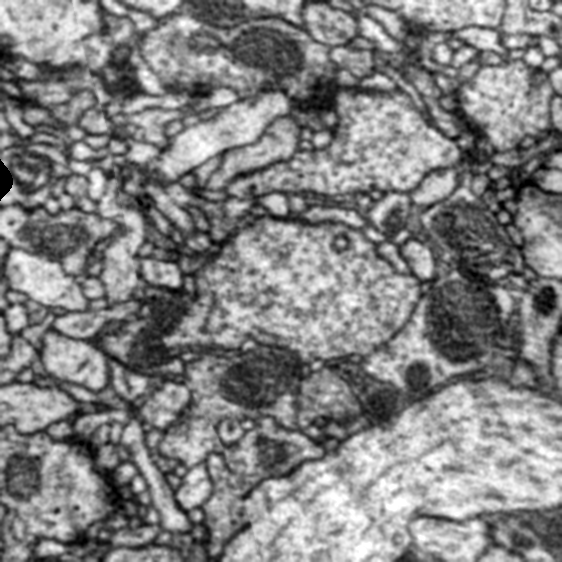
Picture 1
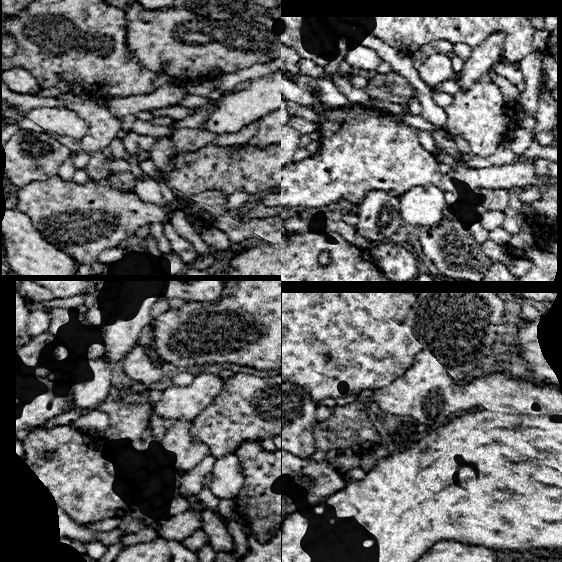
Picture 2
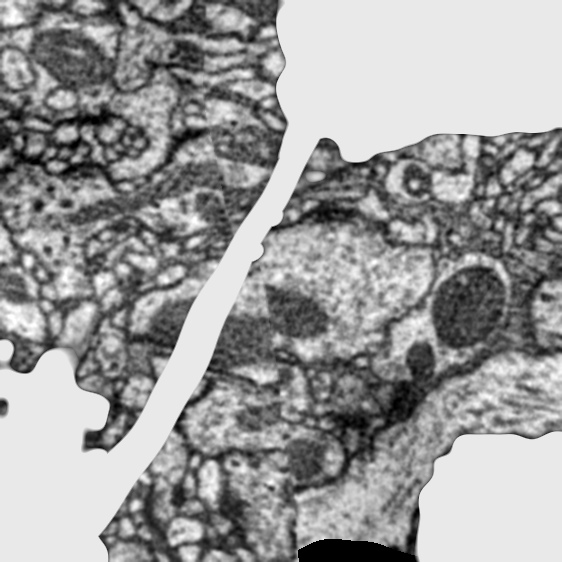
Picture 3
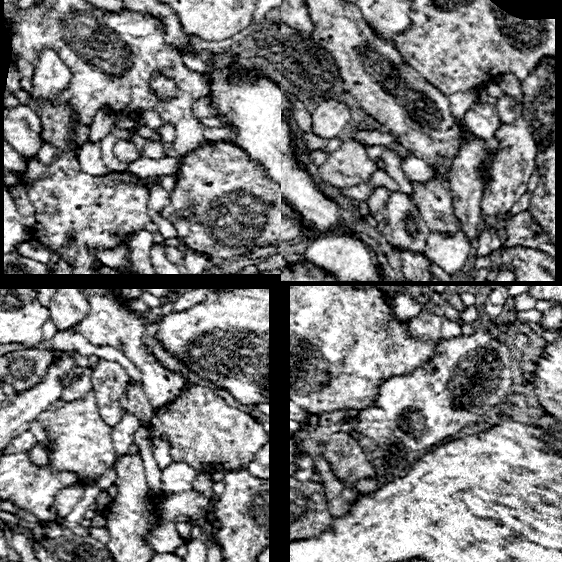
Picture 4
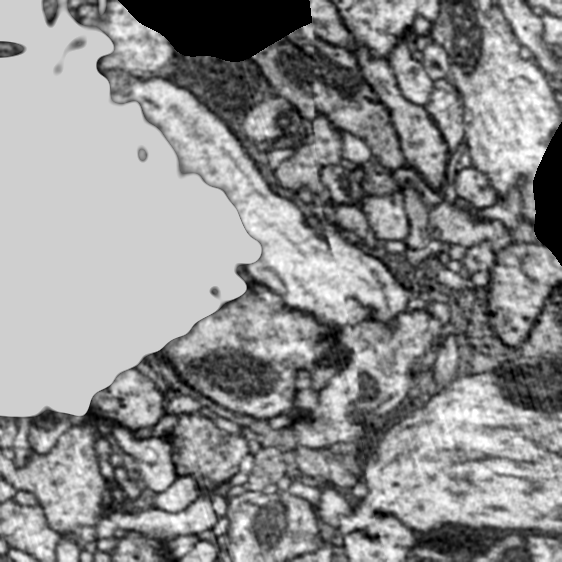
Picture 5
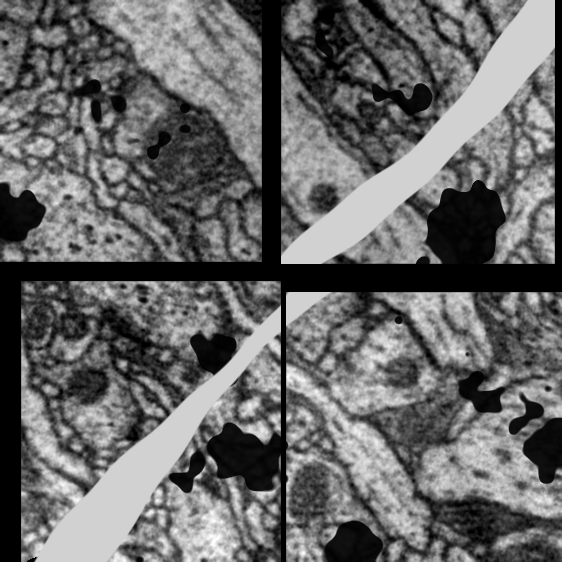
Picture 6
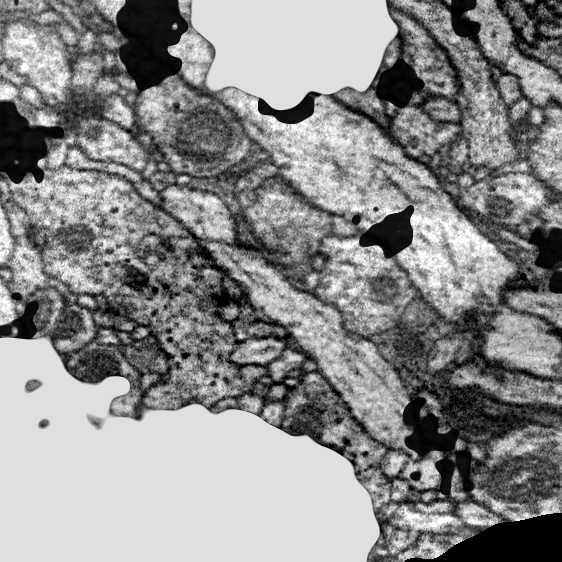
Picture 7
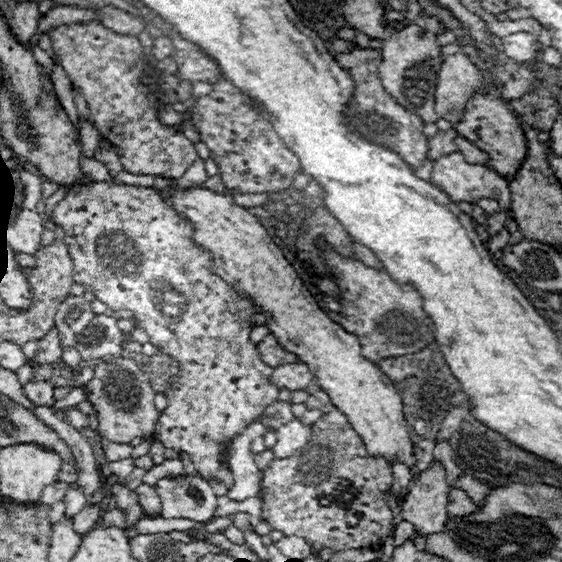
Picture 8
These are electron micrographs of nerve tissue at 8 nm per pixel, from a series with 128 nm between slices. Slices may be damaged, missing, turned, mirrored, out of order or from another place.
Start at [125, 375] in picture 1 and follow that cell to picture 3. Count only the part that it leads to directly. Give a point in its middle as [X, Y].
[89, 366]

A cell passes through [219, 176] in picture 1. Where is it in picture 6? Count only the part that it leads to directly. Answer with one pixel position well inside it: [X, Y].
[360, 66]

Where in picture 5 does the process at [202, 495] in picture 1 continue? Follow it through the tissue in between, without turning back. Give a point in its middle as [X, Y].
[184, 491]

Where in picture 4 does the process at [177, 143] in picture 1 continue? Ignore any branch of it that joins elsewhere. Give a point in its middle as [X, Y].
[329, 118]

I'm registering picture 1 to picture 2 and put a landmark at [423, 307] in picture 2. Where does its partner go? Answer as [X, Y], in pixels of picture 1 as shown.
[433, 292]

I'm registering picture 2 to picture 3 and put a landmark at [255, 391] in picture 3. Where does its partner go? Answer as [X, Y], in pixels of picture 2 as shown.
[270, 375]

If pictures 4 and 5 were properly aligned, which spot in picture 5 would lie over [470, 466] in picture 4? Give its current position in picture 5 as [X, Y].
[438, 428]

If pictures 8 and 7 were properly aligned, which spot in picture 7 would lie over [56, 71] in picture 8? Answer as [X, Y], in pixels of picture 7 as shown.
[0, 67]

